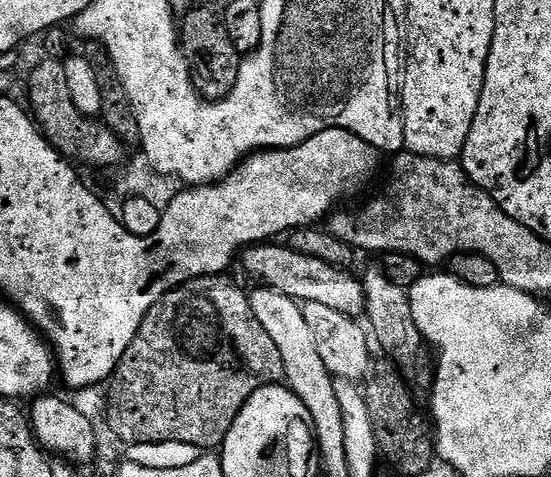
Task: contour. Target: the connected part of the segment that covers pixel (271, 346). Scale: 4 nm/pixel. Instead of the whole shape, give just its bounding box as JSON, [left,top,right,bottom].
[105,274,285,452]

